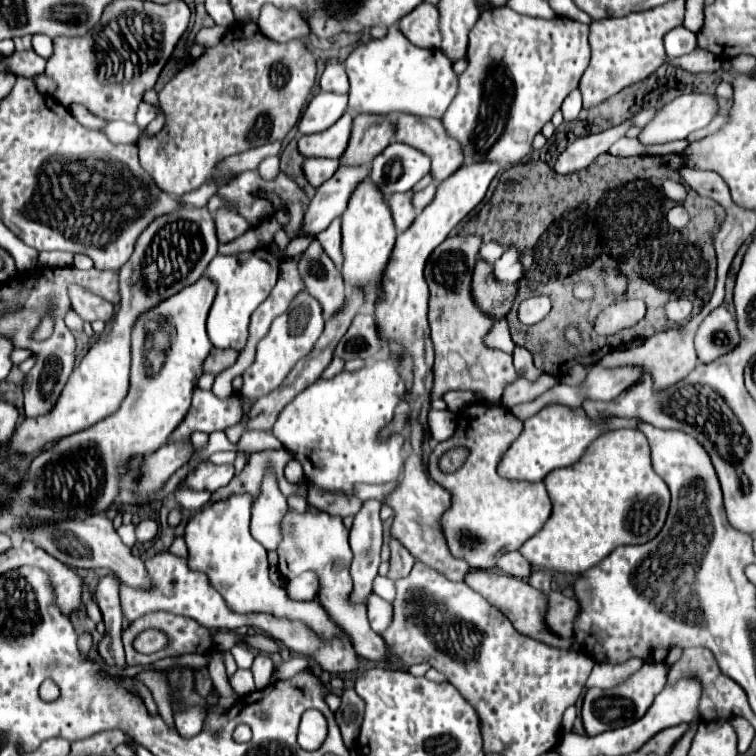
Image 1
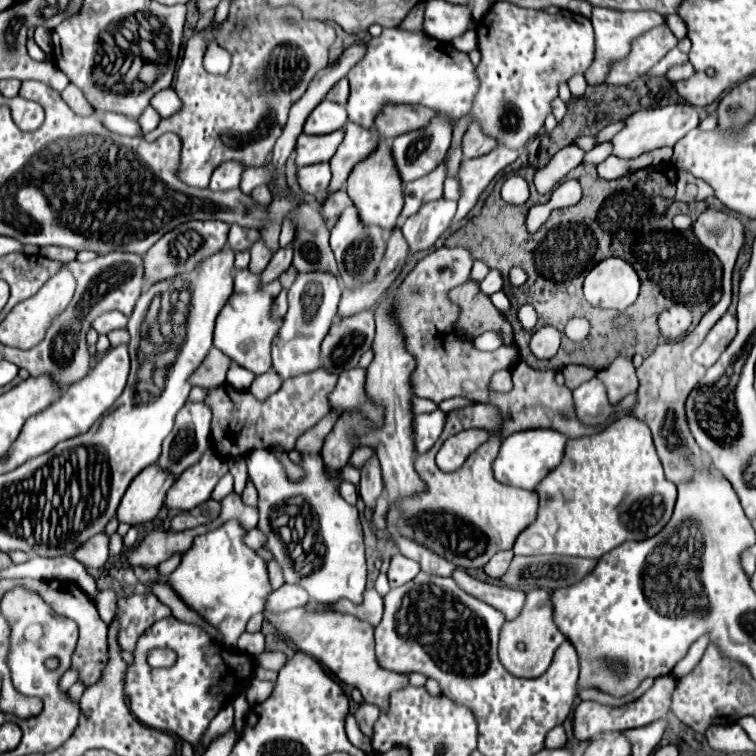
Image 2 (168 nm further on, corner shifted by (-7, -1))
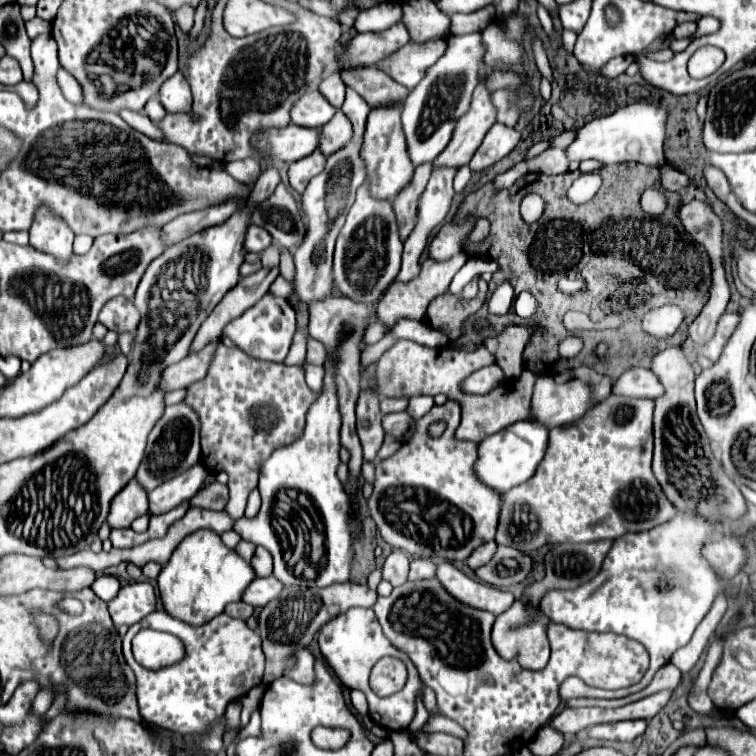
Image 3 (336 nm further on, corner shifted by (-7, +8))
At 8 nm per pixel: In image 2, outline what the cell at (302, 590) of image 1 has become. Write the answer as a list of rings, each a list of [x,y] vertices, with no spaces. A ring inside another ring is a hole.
[[[282,585],[280,589],[272,591],[268,601],[266,601],[266,609],[268,611],[286,611],[292,607],[302,607],[306,605],[308,593],[304,591],[304,587],[296,587],[296,585]]]

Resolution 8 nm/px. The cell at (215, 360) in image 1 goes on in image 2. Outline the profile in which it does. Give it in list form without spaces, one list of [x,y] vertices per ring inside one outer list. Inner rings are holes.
[[[212,347],[206,359],[202,361],[202,365],[192,373],[190,383],[198,387],[208,387],[208,389],[220,387],[226,383],[226,373],[228,373],[230,363],[232,361],[222,351]]]

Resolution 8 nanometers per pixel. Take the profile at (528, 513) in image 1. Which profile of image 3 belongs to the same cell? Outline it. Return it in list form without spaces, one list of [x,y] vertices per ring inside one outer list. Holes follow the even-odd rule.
[[[448,400],[442,406],[432,406],[428,414],[416,420],[414,434],[402,442],[402,446],[386,460],[376,462],[376,478],[374,492],[368,498],[370,516],[376,522],[376,528],[384,542],[392,548],[400,548],[408,552],[412,558],[436,558],[436,560],[466,560],[474,548],[480,544],[494,540],[498,514],[500,514],[500,494],[484,486],[474,476],[476,462],[476,444],[456,440],[454,432],[460,424],[460,406],[458,402]],[[434,420],[444,420],[448,424],[446,432],[440,438],[428,436],[428,426]]]

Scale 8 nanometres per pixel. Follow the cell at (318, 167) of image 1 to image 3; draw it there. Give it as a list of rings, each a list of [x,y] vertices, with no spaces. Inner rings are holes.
[[[314,150],[310,156],[298,160],[298,162],[292,162],[290,168],[288,168],[288,180],[290,180],[290,186],[302,194],[304,188],[308,186],[308,182],[320,174],[320,170],[324,170],[324,154],[320,154],[320,150]]]

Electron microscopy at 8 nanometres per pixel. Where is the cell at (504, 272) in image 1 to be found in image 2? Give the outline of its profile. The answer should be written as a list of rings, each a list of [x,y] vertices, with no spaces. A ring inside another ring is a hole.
[[[492,269],[492,271],[486,275],[486,279],[480,283],[480,289],[482,289],[486,295],[492,295],[492,293],[496,293],[496,291],[502,291],[502,287],[504,287],[504,277],[502,277],[502,273],[496,271],[496,269]]]

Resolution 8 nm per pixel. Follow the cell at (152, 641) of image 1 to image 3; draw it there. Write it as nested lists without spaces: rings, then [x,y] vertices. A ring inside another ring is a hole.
[[[156,610],[148,614],[148,618],[136,622],[136,626],[128,628],[122,646],[124,658],[138,680],[136,694],[142,718],[150,720],[152,726],[180,736],[200,736],[210,726],[218,724],[224,716],[226,706],[232,700],[246,696],[250,688],[258,686],[264,674],[264,654],[260,648],[258,632],[250,630],[244,620],[236,620],[226,614],[220,614],[204,626],[196,628],[168,616],[164,610]],[[142,628],[176,634],[186,646],[184,660],[156,672],[140,666],[132,656],[130,642]]]

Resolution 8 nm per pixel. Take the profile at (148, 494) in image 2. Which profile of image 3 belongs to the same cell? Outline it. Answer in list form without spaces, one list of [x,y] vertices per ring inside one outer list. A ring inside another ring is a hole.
[[[132,480],[112,500],[106,522],[110,528],[130,528],[130,524],[142,514],[148,514],[148,492]]]

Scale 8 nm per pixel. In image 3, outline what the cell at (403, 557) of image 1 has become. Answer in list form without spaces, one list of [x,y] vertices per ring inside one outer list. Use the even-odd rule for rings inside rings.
[[[392,550],[382,566],[382,578],[388,580],[392,586],[402,586],[408,578],[408,554],[402,550]]]

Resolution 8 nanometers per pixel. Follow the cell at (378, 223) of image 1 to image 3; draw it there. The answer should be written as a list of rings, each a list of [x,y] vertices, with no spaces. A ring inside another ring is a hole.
[[[380,106],[380,110],[372,110],[368,116],[364,146],[362,146],[362,158],[364,158],[366,168],[368,168],[370,192],[376,198],[394,200],[396,194],[410,182],[410,178],[414,174],[414,166],[408,158],[406,138],[402,132],[400,110],[402,110],[402,106]]]

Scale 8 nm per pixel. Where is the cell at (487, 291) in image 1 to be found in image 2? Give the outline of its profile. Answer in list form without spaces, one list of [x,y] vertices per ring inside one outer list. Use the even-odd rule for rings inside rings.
[[[466,281],[460,287],[450,291],[454,303],[460,305],[460,331],[466,339],[476,339],[484,331],[498,329],[504,333],[506,345],[514,345],[512,341],[512,327],[508,319],[492,305],[490,297],[480,291],[478,281]]]

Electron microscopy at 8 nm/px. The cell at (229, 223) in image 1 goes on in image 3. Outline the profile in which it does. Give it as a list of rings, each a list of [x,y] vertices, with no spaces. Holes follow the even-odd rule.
[[[250,226],[246,232],[246,250],[248,252],[262,252],[272,244],[272,236],[262,226]]]

